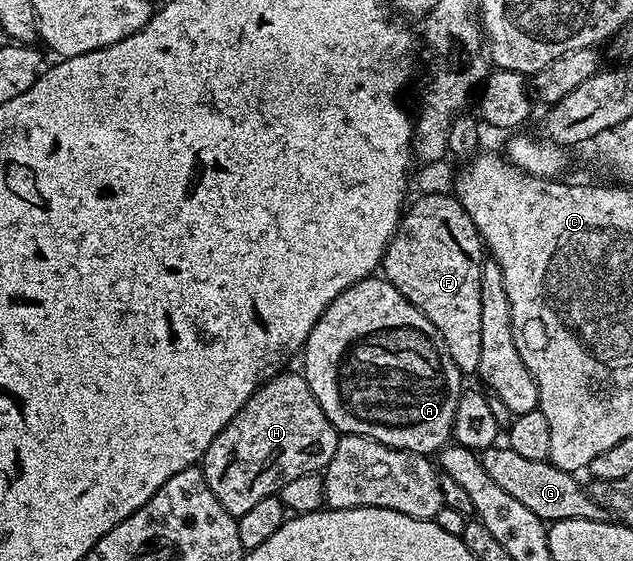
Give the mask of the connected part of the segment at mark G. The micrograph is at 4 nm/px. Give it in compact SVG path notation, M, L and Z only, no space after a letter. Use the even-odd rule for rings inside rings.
M506 446L484 448L481 459L485 466L485 474L489 474L489 478L493 478L497 486L501 486L501 490L517 498L517 502L522 502L528 510L533 510L533 514L537 514L537 518L541 518L544 522L556 520L586 522L608 519L607 509L591 497L586 487L582 488L579 485L580 477L576 473L553 466L548 459L524 458L523 455L517 454L517 450Z

